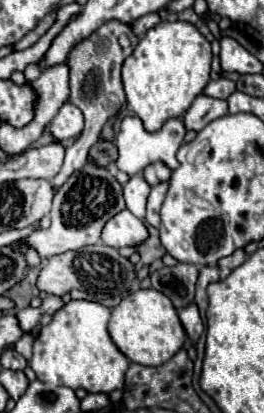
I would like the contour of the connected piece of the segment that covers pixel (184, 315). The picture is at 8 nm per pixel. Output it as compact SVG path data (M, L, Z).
M191 303L191 305L187 305L185 309L181 309L181 311L179 311L179 319L181 319L181 323L183 323L183 327L185 327L187 335L189 335L189 341L191 341L191 343L197 343L199 335L205 331L203 321L201 321L201 317L199 317L197 305Z

